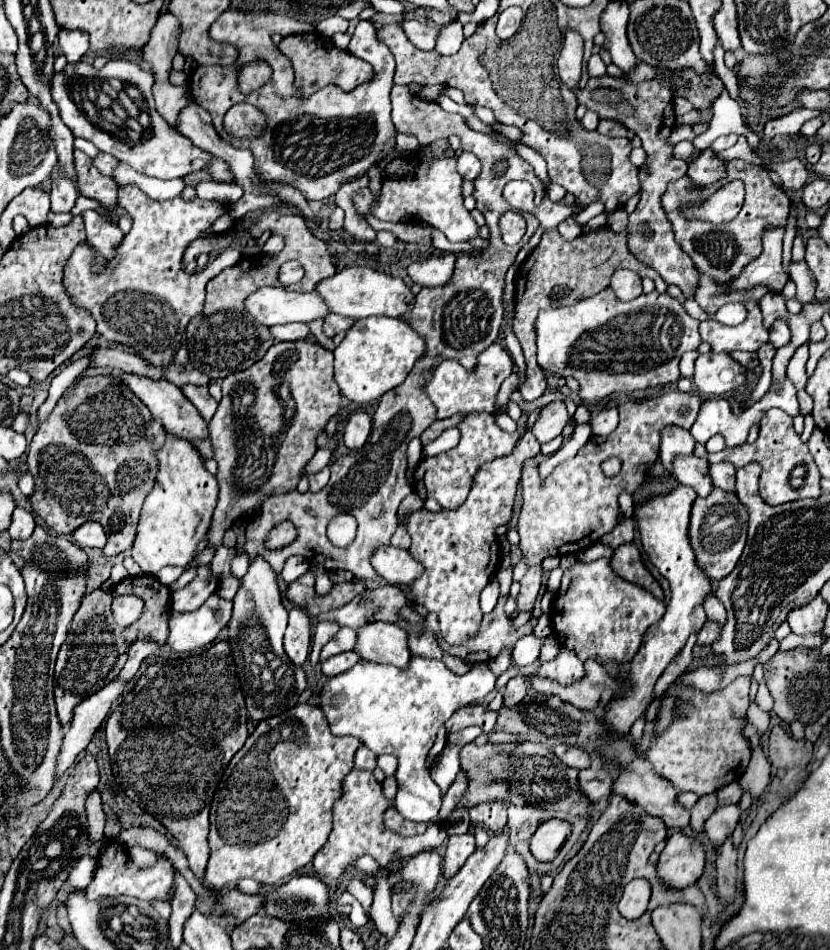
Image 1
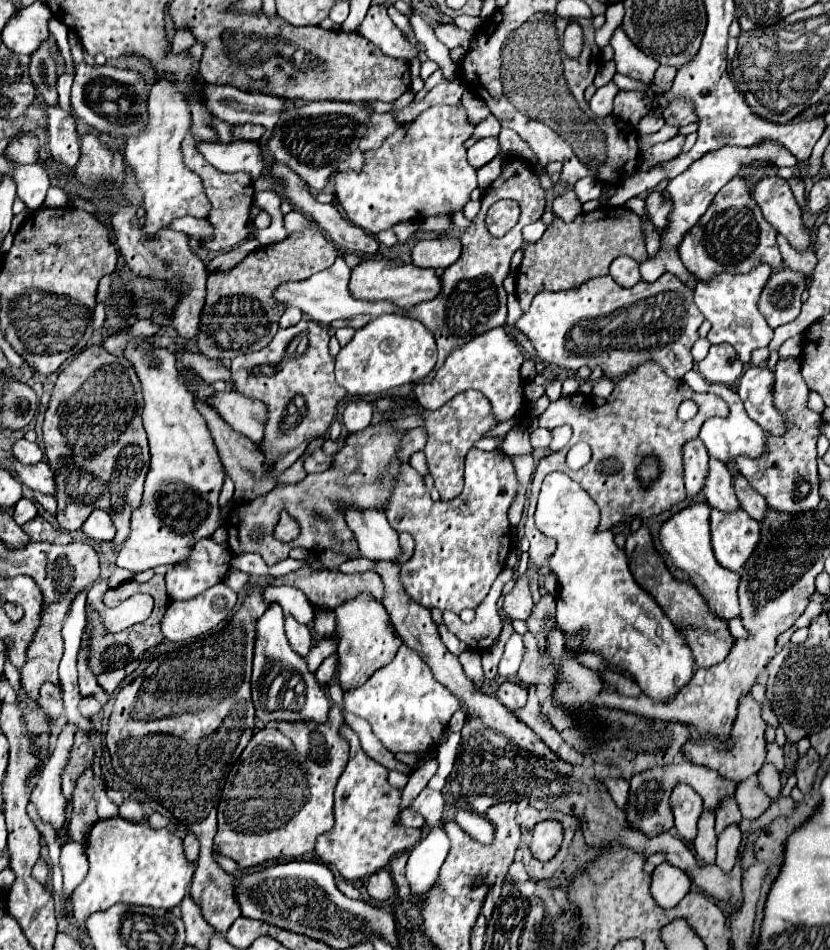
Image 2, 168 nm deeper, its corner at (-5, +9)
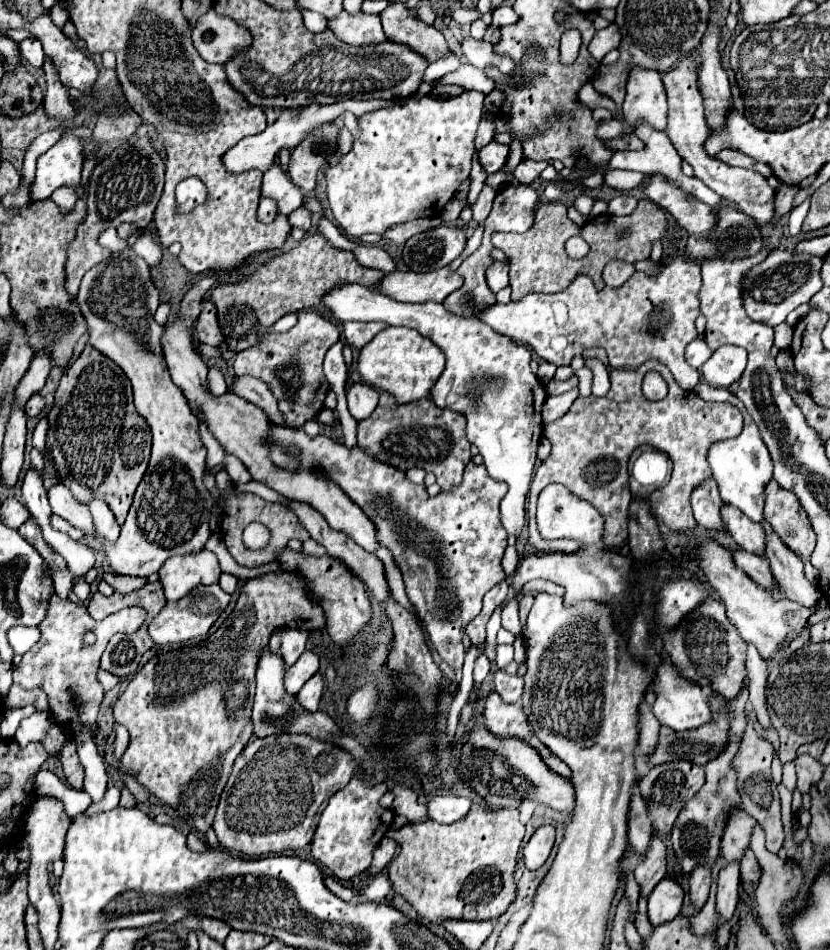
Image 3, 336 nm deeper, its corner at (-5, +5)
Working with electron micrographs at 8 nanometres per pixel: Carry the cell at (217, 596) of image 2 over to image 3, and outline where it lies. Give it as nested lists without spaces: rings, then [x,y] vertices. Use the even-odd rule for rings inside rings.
[[[217,584],[211,586],[195,586],[185,598],[177,602],[167,602],[161,612],[153,618],[149,624],[149,636],[155,644],[173,644],[173,642],[185,642],[199,636],[205,636],[213,622],[219,618],[219,614],[229,604],[231,596],[225,594]]]

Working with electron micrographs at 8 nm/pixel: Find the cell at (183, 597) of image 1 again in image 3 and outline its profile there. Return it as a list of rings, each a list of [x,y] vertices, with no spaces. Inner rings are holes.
[[[209,550],[167,558],[167,562],[159,568],[159,580],[163,584],[165,598],[171,602],[181,600],[199,584],[215,584],[219,574],[221,570],[217,556]]]

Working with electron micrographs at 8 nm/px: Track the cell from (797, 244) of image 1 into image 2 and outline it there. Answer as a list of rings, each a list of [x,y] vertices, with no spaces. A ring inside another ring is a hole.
[[[794,175],[788,178],[787,181],[791,186],[791,190],[799,207],[803,208],[806,204],[805,188],[803,181],[796,180],[796,177]]]

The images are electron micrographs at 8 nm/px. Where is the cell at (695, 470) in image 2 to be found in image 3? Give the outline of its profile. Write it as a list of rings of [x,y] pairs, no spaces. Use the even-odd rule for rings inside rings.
[[[707,480],[699,488],[695,488],[695,492],[691,496],[691,506],[693,506],[695,520],[699,526],[703,526],[707,530],[727,532],[727,528],[723,526],[723,520],[721,520],[723,500],[719,496],[715,480]]]

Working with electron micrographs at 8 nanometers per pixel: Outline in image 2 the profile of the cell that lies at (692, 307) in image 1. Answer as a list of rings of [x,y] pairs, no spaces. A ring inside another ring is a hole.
[[[759,142],[759,146],[723,146],[719,150],[711,150],[711,154],[705,154],[703,158],[695,160],[683,174],[675,176],[673,180],[669,180],[667,184],[667,194],[673,200],[673,212],[669,216],[669,226],[661,236],[661,248],[654,258],[648,258],[647,262],[641,264],[641,278],[645,282],[653,282],[657,280],[663,272],[669,271],[671,261],[676,261],[676,276],[684,282],[690,289],[693,289],[698,279],[691,274],[681,262],[679,257],[679,246],[685,232],[705,214],[705,210],[709,208],[711,200],[715,198],[715,194],[731,180],[735,178],[749,162],[755,160],[765,160],[771,162],[775,166],[795,166],[795,156],[787,154],[787,150],[783,150],[783,146],[779,146],[779,142]]]

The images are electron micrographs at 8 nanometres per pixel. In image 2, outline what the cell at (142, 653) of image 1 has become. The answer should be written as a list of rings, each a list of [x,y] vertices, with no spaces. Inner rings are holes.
[[[131,662],[129,666],[121,668],[121,670],[113,670],[113,672],[99,674],[99,676],[97,676],[99,686],[101,686],[101,688],[103,688],[107,694],[113,694],[113,692],[115,692],[115,688],[121,684],[121,680],[123,680],[127,674],[131,674],[131,672],[133,672],[137,666],[139,666],[139,662]]]

